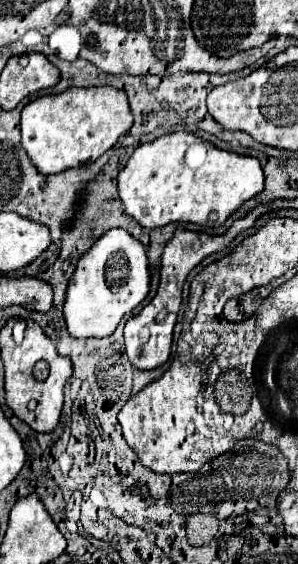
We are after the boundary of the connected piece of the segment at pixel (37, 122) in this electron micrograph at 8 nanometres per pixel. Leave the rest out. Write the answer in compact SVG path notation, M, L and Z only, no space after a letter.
M111 86L71 88L61 94L41 96L23 108L21 142L41 174L55 174L97 160L131 126L133 114L123 90Z

